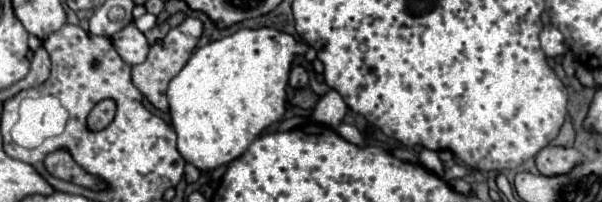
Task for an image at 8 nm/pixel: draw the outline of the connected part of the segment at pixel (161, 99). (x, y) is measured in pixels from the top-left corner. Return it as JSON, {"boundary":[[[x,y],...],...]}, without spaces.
{"boundary":[[[187,17],[181,25],[177,25],[175,29],[171,29],[167,35],[165,35],[165,41],[161,43],[155,43],[147,55],[147,59],[139,65],[133,65],[131,69],[131,79],[133,79],[133,85],[143,93],[143,97],[149,99],[149,103],[153,107],[157,107],[159,111],[169,111],[169,103],[167,103],[167,85],[169,81],[183,69],[183,65],[189,61],[193,49],[197,47],[199,43],[199,37],[203,33],[203,21],[195,19],[195,17]]]}

